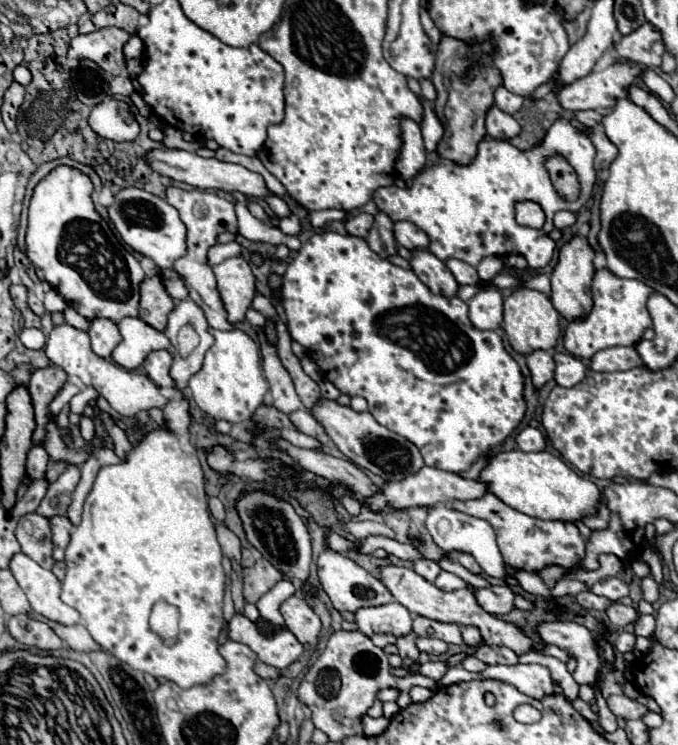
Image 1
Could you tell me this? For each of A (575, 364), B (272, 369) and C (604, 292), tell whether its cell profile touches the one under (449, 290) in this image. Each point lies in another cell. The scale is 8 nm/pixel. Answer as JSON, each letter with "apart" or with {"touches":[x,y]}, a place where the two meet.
{"A":"apart","B":"apart","C":"apart"}

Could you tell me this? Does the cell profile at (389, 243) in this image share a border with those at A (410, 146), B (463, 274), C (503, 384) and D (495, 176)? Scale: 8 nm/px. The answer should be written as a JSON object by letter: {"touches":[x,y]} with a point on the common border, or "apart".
{"A":"apart","B":"apart","C":{"touches":[373,250]},"D":{"touches":[387,215]}}

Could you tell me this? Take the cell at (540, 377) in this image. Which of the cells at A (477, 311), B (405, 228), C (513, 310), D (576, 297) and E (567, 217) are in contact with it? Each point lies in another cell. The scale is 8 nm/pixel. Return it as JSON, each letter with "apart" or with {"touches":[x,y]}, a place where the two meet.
{"A":"apart","B":"apart","C":{"touches":[540,348]},"D":"apart","E":"apart"}

